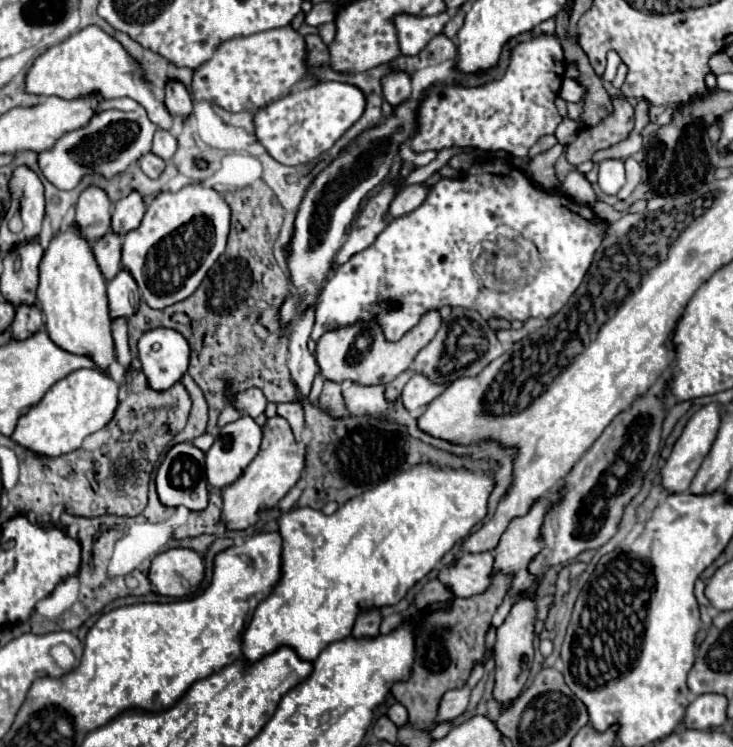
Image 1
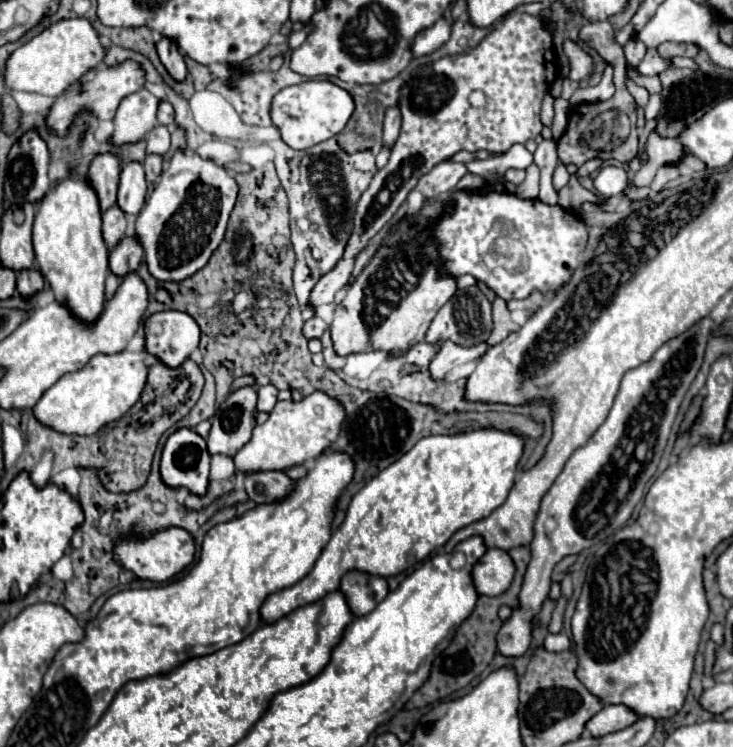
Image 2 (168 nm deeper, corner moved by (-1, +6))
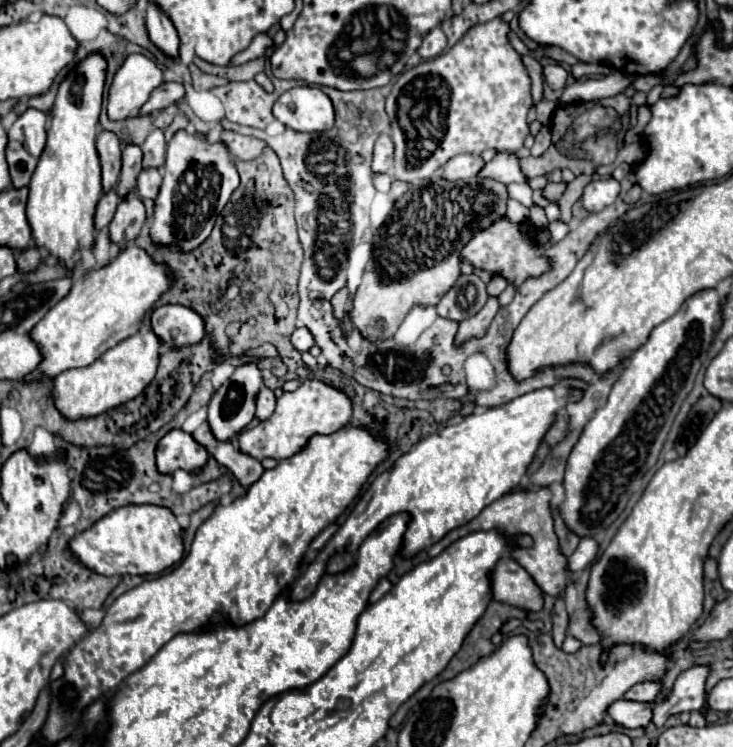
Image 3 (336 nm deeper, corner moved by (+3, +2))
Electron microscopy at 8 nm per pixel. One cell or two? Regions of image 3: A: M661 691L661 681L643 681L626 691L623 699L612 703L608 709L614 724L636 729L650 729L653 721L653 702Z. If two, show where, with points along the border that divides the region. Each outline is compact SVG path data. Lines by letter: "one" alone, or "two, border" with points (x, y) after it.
A: two, border (624, 698), (638, 701), (652, 703)

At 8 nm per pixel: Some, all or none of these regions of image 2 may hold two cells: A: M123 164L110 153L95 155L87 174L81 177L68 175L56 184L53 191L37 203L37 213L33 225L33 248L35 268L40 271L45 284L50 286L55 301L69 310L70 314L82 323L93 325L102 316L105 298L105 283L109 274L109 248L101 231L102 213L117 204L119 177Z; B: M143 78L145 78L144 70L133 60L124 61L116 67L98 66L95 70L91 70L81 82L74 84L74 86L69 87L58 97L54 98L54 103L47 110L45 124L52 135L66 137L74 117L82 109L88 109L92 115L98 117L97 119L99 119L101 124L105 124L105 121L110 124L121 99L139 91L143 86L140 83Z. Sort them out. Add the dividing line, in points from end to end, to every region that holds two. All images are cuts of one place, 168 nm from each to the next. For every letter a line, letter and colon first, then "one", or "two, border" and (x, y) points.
A: two, border (86, 175), (87, 181), (95, 192), (101, 213)
B: one

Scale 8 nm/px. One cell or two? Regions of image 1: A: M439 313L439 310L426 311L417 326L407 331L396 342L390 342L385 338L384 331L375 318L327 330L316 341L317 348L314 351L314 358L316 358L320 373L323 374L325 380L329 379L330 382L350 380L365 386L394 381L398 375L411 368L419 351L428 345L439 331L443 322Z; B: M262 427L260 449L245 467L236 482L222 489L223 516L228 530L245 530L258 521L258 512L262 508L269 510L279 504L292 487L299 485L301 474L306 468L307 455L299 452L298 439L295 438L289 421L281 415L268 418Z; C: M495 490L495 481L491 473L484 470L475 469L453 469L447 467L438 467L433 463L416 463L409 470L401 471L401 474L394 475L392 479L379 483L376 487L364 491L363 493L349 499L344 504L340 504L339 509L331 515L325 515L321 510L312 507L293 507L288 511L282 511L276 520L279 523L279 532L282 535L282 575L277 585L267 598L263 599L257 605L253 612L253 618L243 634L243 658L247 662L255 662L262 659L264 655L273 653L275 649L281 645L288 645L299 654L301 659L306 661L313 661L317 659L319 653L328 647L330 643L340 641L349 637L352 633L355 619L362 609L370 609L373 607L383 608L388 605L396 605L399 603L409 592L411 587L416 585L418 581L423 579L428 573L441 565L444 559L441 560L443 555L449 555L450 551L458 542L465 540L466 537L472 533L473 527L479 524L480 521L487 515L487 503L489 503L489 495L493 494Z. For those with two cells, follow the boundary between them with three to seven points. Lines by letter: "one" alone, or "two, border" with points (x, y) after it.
A: one
B: one
C: one

